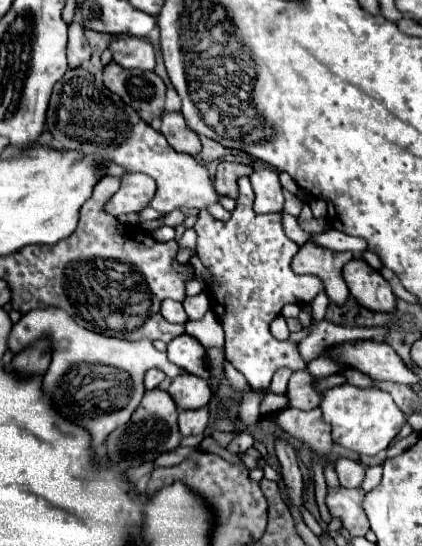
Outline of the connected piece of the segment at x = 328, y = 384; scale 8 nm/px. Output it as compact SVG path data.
M330 375L319 379L316 382L316 387L320 390L326 390L332 387L338 387L338 385L344 385L346 383L346 377L344 375Z

